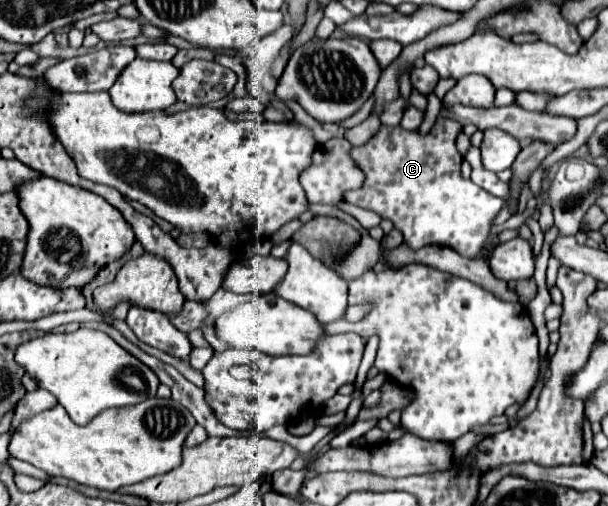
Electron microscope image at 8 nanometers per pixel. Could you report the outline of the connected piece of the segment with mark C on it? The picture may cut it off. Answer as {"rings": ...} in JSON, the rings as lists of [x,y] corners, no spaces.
{"rings":[[[437,117],[435,125],[427,135],[421,135],[415,131],[405,131],[401,125],[387,127],[381,125],[381,129],[363,145],[363,147],[351,147],[351,159],[361,167],[365,173],[365,181],[359,189],[343,191],[343,199],[351,205],[375,211],[381,215],[381,219],[393,221],[393,225],[403,233],[403,243],[409,245],[409,249],[421,249],[425,245],[447,245],[453,251],[457,251],[463,257],[475,257],[479,249],[489,239],[491,221],[501,211],[503,199],[487,193],[485,189],[477,187],[471,179],[463,179],[461,175],[461,163],[463,157],[459,155],[455,147],[457,135],[463,131],[457,121],[449,121],[445,117]]]}

